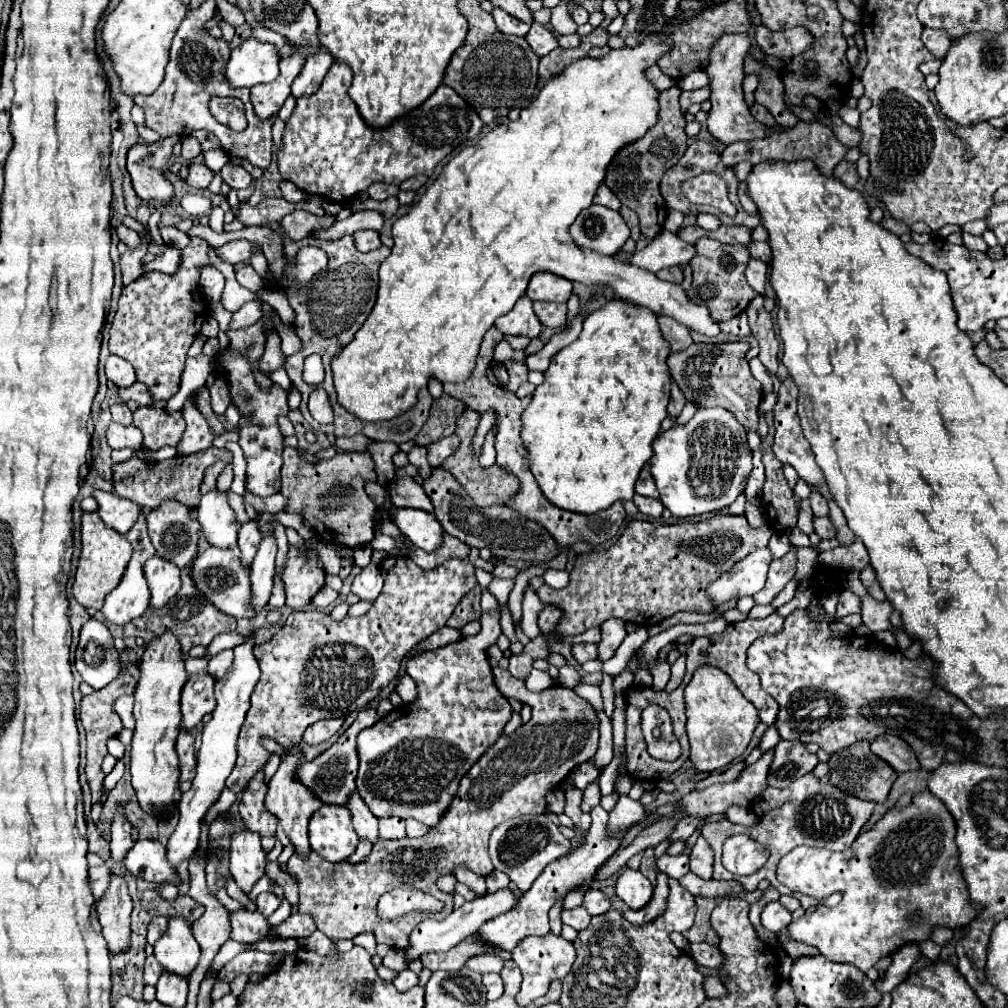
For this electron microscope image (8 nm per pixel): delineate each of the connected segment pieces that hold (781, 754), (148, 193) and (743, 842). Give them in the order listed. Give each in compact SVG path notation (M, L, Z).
M780 741L774 749L774 759L768 771L770 787L788 787L798 777L810 773L818 765L818 757L808 753L800 741Z
M166 141L130 147L126 169L128 167L132 187L142 201L170 203L170 199L174 197L174 189L162 175L162 169L166 167Z
M732 835L724 843L724 867L734 875L752 875L768 861L768 849L748 835Z

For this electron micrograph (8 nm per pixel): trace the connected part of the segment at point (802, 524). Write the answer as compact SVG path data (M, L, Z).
M802 499L802 501L800 501L800 513L798 513L798 523L796 523L796 527L798 527L802 533L810 535L810 533L814 533L814 523L812 523L812 519L814 519L814 513L812 513L812 509L810 509L810 499Z

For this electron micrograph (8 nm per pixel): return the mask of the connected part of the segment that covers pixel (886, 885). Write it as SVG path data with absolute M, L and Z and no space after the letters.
M922 791L912 797L908 807L890 809L872 829L862 833L852 847L840 853L818 847L792 849L778 863L778 881L792 891L800 891L816 899L842 893L842 901L836 907L820 905L814 913L792 921L788 925L788 937L816 947L828 961L850 963L860 971L868 971L878 959L892 955L898 947L930 939L934 927L958 929L972 923L982 907L972 903L968 895L954 837L956 823L950 811L944 809L944 803L940 803L940 799L936 799L930 791Z

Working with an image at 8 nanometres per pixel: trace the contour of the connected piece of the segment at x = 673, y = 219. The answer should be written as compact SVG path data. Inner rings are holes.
M670 209L670 211L668 211L668 217L666 217L666 223L664 223L664 229L672 231L672 233L678 233L678 229L680 229L680 225L682 225L682 219L684 219L682 213Z

